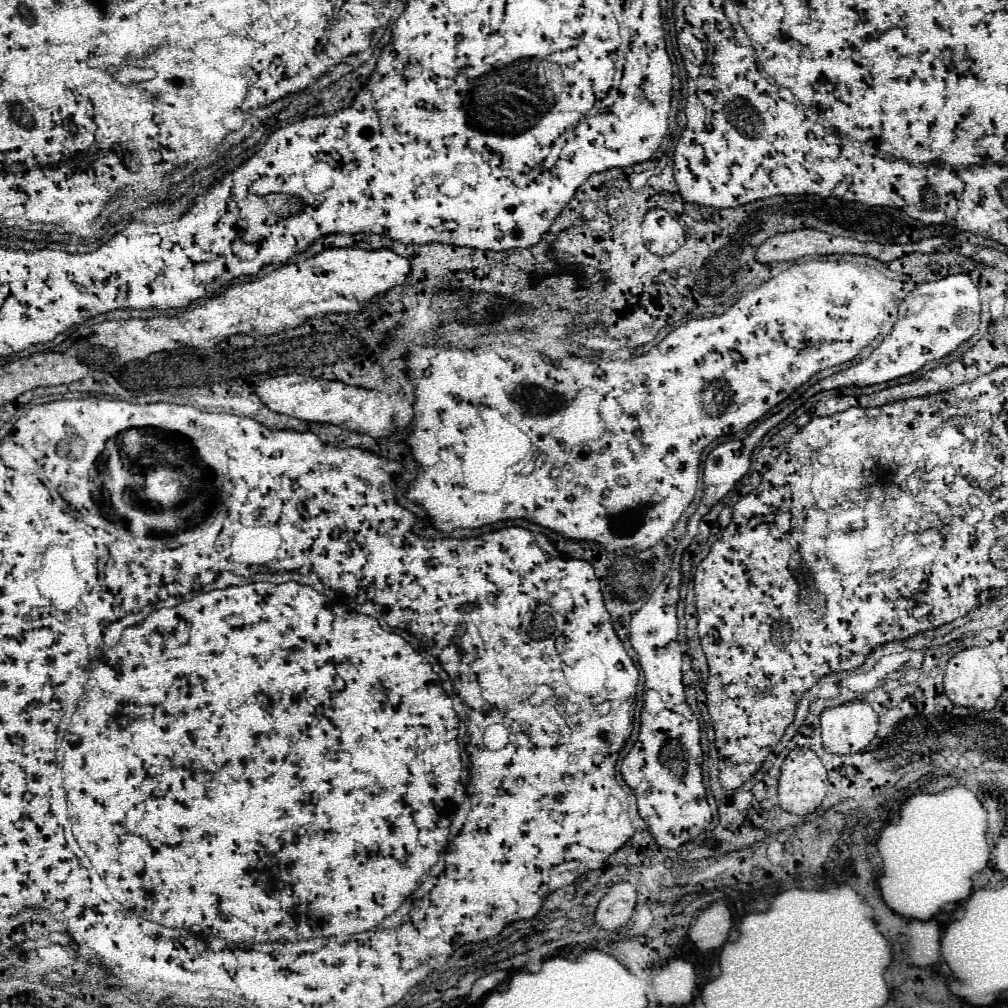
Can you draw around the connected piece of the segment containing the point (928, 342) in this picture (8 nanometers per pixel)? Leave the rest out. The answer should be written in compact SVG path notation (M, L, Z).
M950 274L950 276L944 276L944 278L934 280L934 282L918 284L918 288L914 288L912 292L908 292L908 296L902 300L898 322L892 328L892 332L880 342L880 346L871 352L863 349L858 357L845 362L848 364L847 368L829 376L833 380L833 389L860 387L863 384L878 384L878 382L894 380L894 378L900 378L900 376L908 376L908 374L916 372L918 368L922 368L926 362L940 360L946 354L954 352L962 342L966 342L978 330L978 326L980 326L978 284L976 284L976 280L970 274Z

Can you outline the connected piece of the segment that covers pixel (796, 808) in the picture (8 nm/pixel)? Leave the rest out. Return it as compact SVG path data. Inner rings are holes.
M796 746L784 760L782 764L782 774L780 774L780 786L778 786L778 796L780 796L780 806L782 810L790 814L810 814L814 812L822 800L826 798L826 788L828 788L828 776L826 768L820 762L818 754L806 746Z

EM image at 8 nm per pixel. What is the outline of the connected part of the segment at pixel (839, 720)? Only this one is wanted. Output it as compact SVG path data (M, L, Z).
M850 700L820 714L822 744L836 754L862 752L878 732L878 714L864 700Z

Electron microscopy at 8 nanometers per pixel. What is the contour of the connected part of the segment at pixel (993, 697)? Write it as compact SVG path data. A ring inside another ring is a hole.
M964 648L946 662L944 690L946 690L946 696L954 704L972 706L972 708L980 708L980 710L992 710L1004 688L1002 688L1000 672L998 672L994 660L982 648Z

